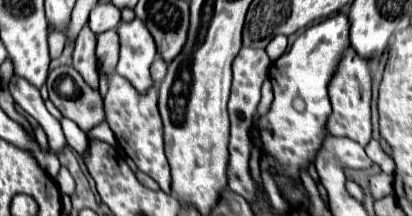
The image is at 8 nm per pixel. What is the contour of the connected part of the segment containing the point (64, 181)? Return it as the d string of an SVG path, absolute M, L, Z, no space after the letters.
M62 168L62 170L60 170L60 174L58 174L58 178L56 178L56 184L58 184L60 192L62 192L62 194L68 194L68 196L76 190L76 182L74 182L74 178L70 176L68 168Z

